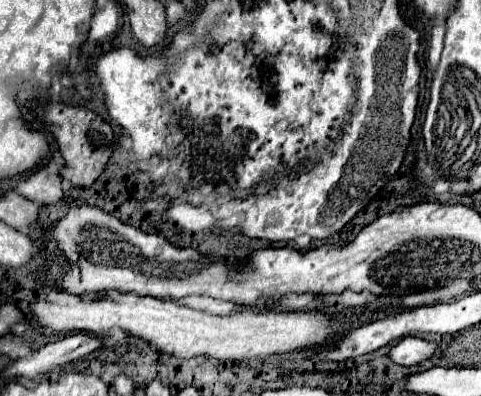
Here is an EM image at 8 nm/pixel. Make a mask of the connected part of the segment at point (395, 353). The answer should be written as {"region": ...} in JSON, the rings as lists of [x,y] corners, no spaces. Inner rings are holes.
{"region":[[[404,337],[398,343],[392,345],[392,349],[388,351],[388,357],[396,363],[396,365],[418,365],[420,361],[426,361],[434,355],[436,351],[436,343],[432,341],[424,341],[418,337]]]}

